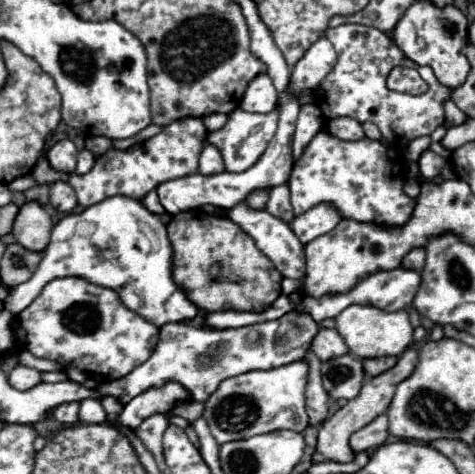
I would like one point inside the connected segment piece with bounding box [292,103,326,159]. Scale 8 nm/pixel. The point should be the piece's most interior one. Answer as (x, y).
(310, 121)

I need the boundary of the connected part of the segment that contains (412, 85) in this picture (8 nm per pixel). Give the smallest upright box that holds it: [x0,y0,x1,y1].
[386,67,428,95]

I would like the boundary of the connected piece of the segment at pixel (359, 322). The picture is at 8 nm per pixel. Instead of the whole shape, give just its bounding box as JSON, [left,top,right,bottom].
[336,305,412,359]

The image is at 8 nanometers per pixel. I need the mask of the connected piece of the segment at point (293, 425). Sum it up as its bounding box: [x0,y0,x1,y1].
[204,361,308,445]

